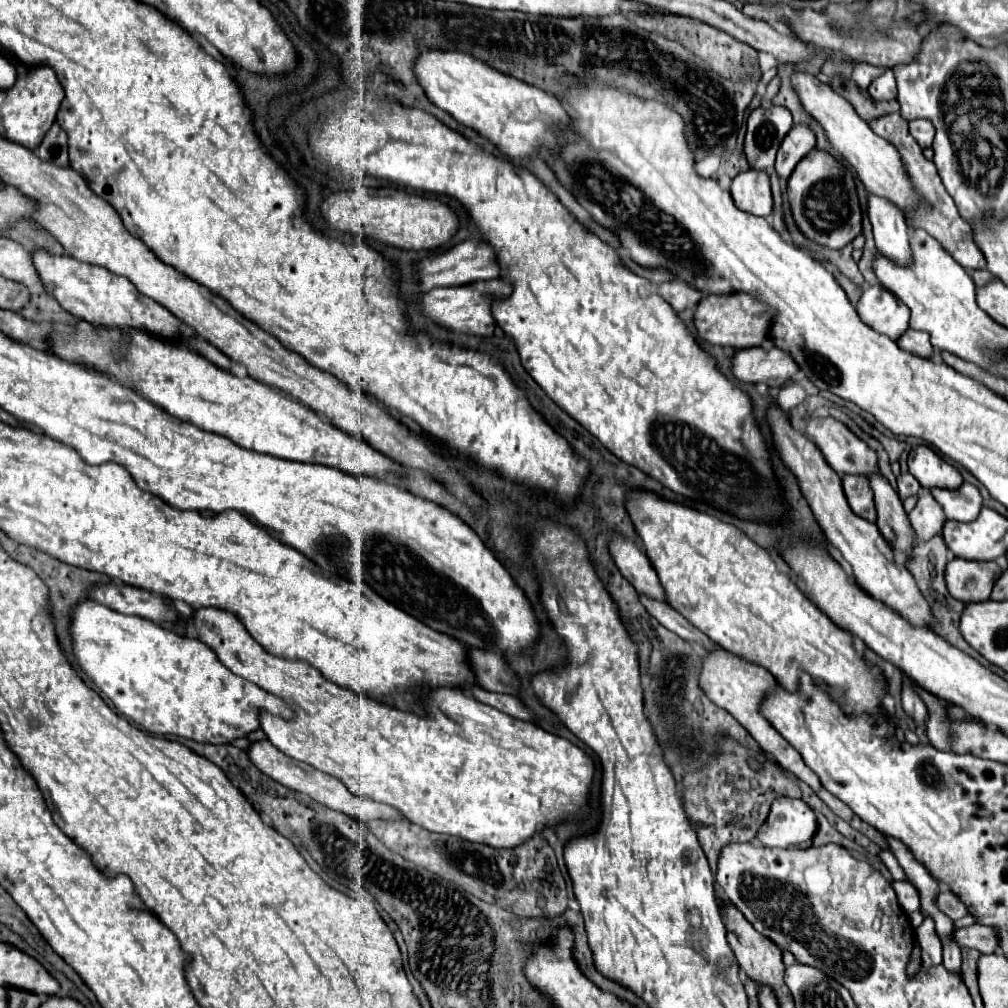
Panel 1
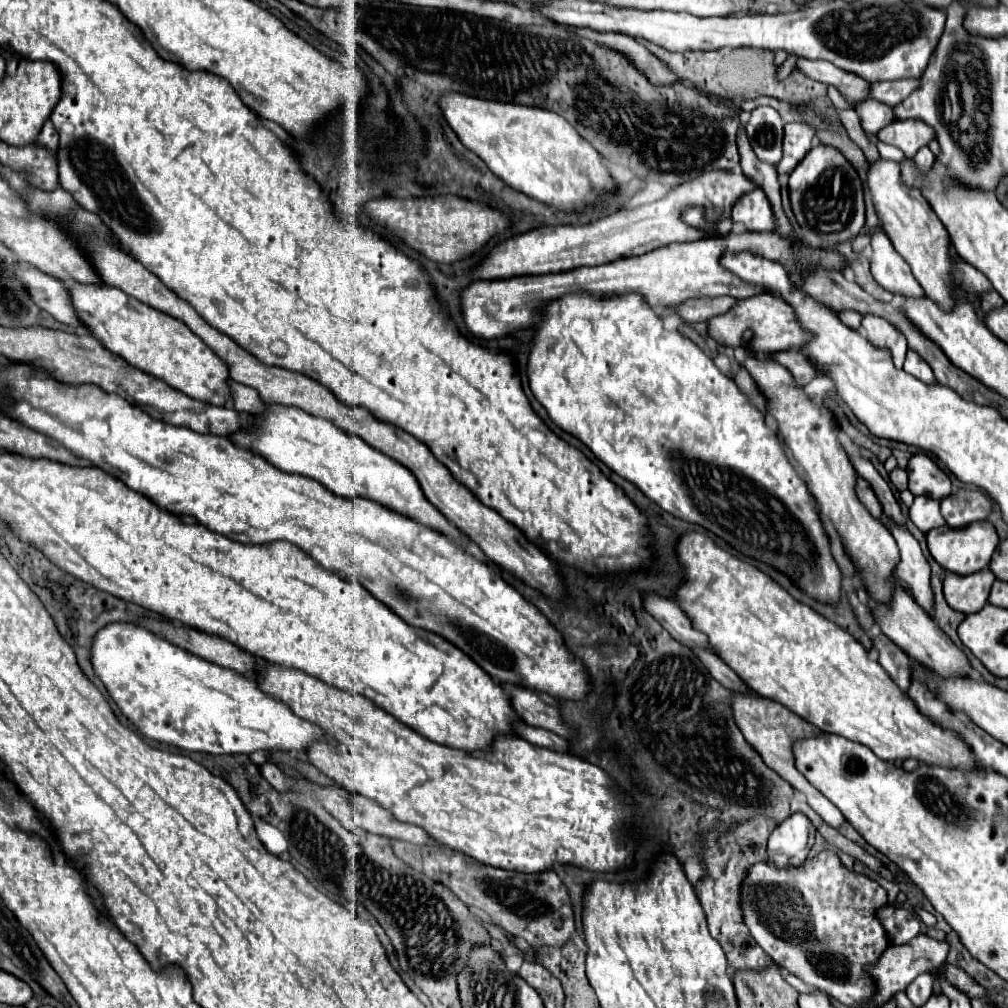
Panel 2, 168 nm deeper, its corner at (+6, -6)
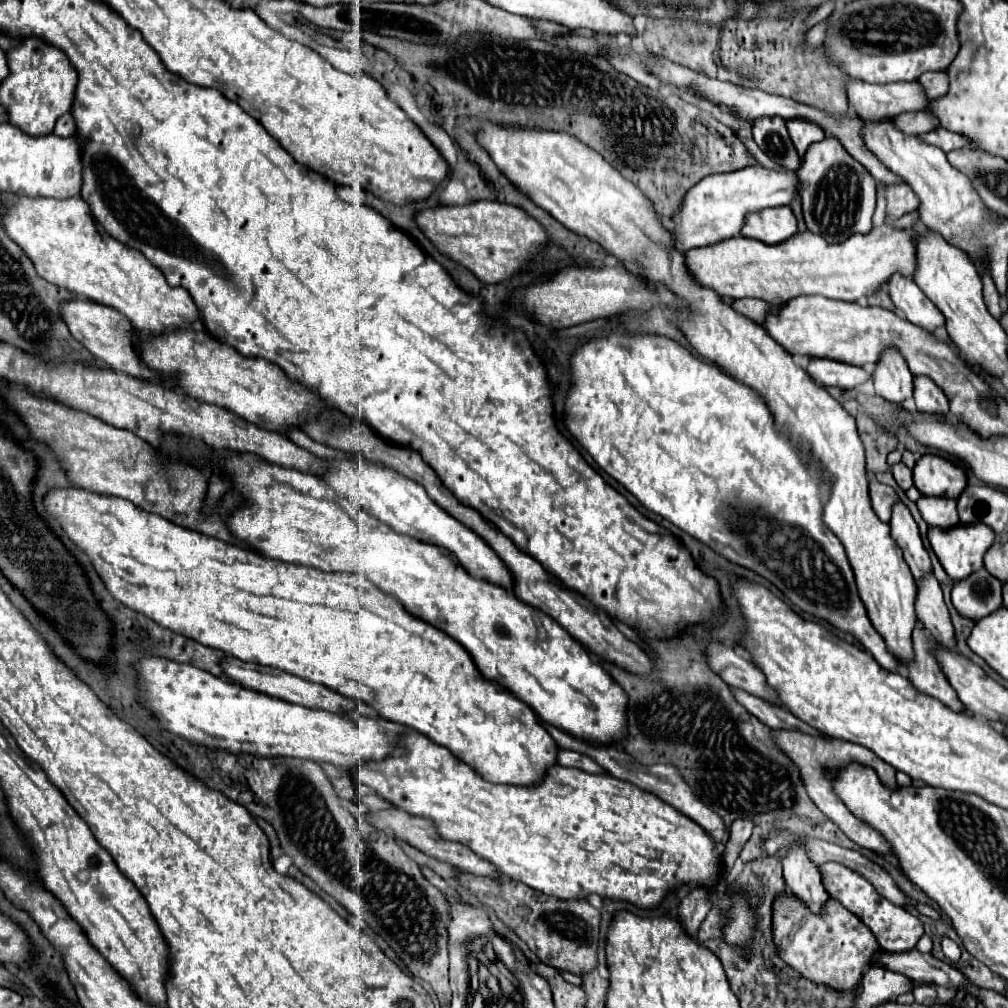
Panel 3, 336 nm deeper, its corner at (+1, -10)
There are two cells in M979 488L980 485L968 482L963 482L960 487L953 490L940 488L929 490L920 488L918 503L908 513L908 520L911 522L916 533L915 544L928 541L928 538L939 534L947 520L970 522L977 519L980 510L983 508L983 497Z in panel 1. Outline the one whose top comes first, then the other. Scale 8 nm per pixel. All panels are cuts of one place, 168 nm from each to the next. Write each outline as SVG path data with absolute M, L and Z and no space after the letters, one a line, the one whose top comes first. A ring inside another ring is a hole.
M963 482L953 490L934 488L931 492L947 520L970 522L979 517L983 508L983 497L979 488L980 485Z
M920 488L917 501L917 505L908 513L908 520L916 533L915 544L920 544L939 534L947 519L931 490Z

